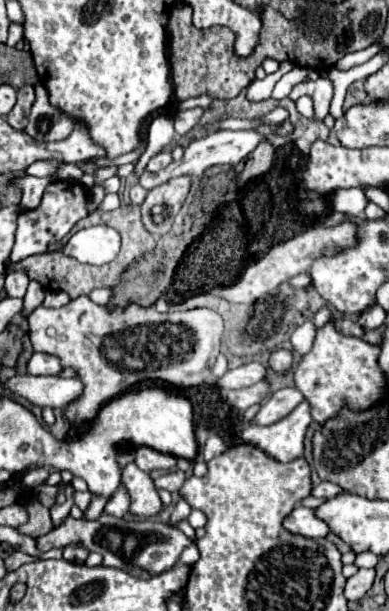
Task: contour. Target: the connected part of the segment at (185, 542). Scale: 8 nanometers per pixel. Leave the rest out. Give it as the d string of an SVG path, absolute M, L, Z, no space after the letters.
M102 513L98 519L74 519L68 515L60 525L56 525L50 533L42 535L36 539L38 551L48 551L48 549L64 549L68 545L80 545L88 551L100 553L102 563L132 571L132 569L142 569L148 571L150 575L164 573L176 565L180 559L182 551L192 543L178 527L172 527L170 523L158 523L158 521L130 521L130 519L118 519L108 513Z

